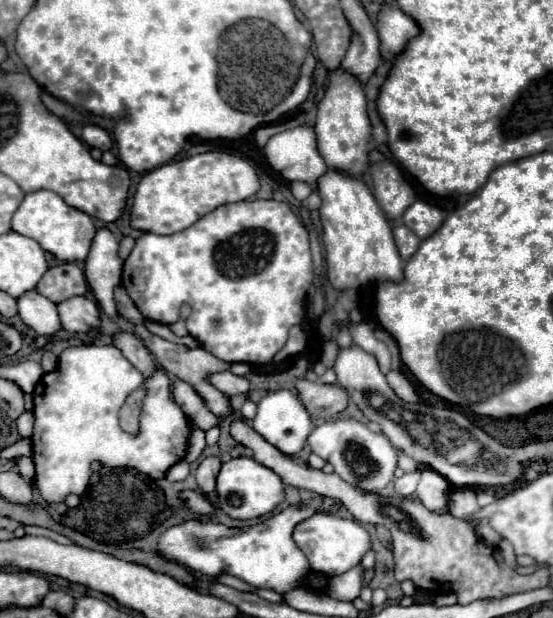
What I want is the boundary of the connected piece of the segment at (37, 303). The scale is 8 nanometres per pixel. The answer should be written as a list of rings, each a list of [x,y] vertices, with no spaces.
[[[35,290],[17,298],[17,310],[21,320],[41,336],[53,336],[57,330],[61,330],[55,302],[39,296]]]

